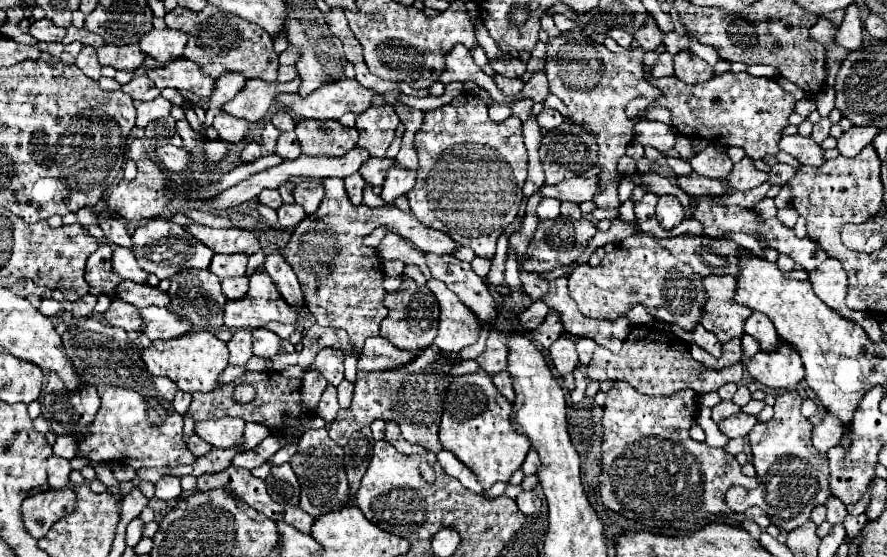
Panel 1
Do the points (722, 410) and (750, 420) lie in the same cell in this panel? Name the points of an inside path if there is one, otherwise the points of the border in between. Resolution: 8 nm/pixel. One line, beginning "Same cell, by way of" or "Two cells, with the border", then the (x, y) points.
Two cells, with the border (718, 424), (720, 424), (720, 421), (723, 421), (724, 419), (731, 417), (732, 415), (736, 415), (736, 413), (739, 413), (741, 410)

